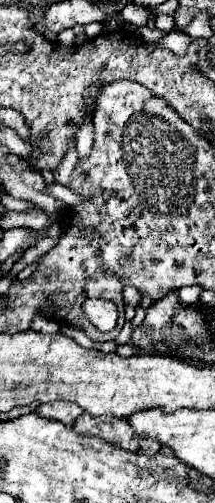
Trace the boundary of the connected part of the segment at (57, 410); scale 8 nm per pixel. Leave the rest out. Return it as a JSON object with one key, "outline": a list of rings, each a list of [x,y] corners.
{"outline":[[[50,403],[50,405],[40,405],[36,409],[36,413],[40,417],[60,421],[60,423],[72,428],[76,417],[82,413],[82,409],[78,405],[72,405],[72,403]]]}

